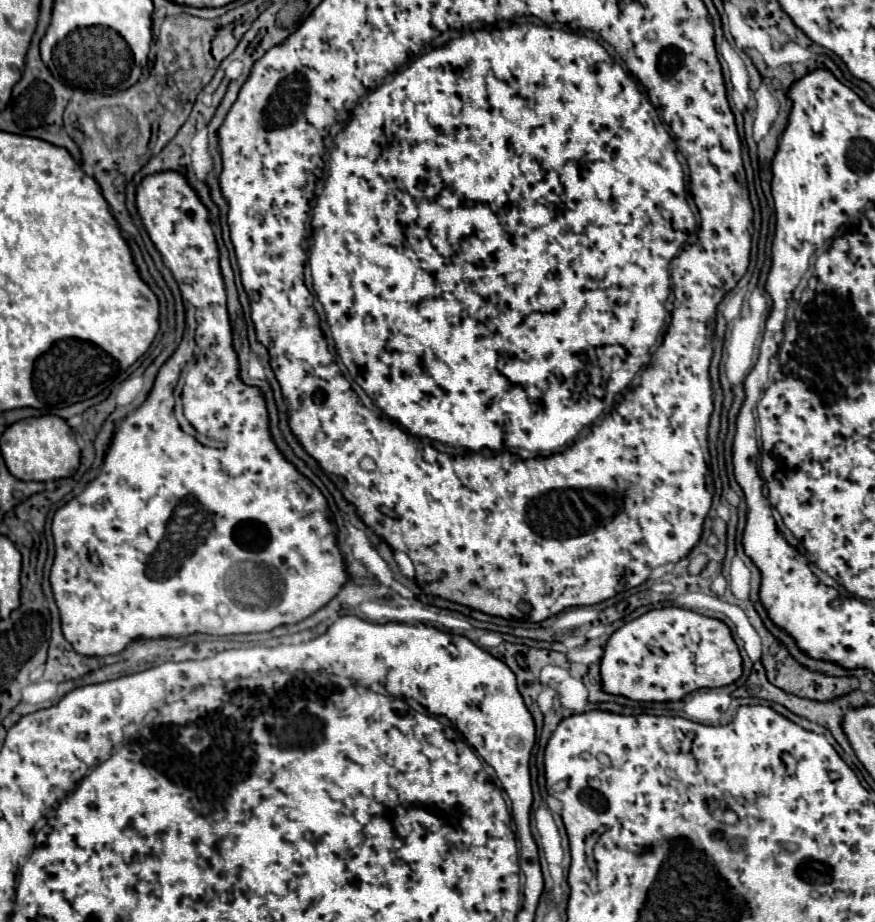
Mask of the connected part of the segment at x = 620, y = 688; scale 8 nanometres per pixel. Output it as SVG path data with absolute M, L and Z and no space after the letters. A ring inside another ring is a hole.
M658 608L616 630L602 656L602 684L610 694L642 702L682 700L698 688L728 686L742 674L742 658L730 628L686 608Z

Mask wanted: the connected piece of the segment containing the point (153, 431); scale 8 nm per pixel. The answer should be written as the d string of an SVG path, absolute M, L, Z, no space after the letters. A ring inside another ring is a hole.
M162 172L162 174L152 174L146 176L138 190L136 190L136 206L138 214L162 254L166 266L172 270L180 290L182 298L186 300L188 308L188 318L186 318L186 330L184 330L184 340L180 350L176 352L178 358L172 358L166 362L158 376L152 392L148 394L146 402L134 410L130 416L126 416L120 424L120 430L112 438L112 444L108 448L108 456L104 460L104 466L100 474L86 486L82 494L72 498L66 506L62 506L52 520L52 534L54 534L55 557L50 572L50 584L52 592L56 594L56 604L60 610L62 618L62 632L66 640L72 644L72 648L80 654L86 656L108 656L108 654L118 654L124 650L132 640L136 638L164 638L164 636L190 636L194 632L204 632L212 636L228 636L228 634L250 634L250 632L268 632L276 626L282 624L296 624L308 616L312 616L316 610L326 606L342 588L346 582L346 568L344 568L344 558L336 546L336 526L330 518L328 506L320 490L298 470L286 462L286 458L278 452L278 448L272 442L270 430L268 430L268 412L264 406L264 398L260 396L258 388L246 386L240 376L238 376L238 358L232 348L232 330L230 330L230 320L226 312L226 290L222 282L222 272L218 264L218 246L214 240L214 232L208 222L208 210L202 206L198 200L196 192L188 186L186 178L178 172ZM180 374L184 374L184 386L182 386L182 401L174 395L174 388L180 380ZM193 427L204 434L206 438L214 442L222 442L222 448L208 448L202 446L196 438L188 436L193 434ZM270 600L280 600L280 606L268 606L266 602Z

